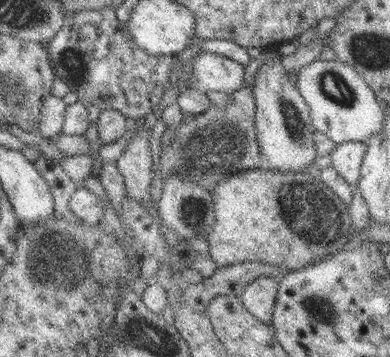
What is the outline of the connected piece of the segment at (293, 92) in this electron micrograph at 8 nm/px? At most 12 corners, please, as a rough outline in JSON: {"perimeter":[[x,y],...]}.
{"perimeter":[[281,59],[253,81],[266,167],[304,171],[318,155],[310,109]]}

